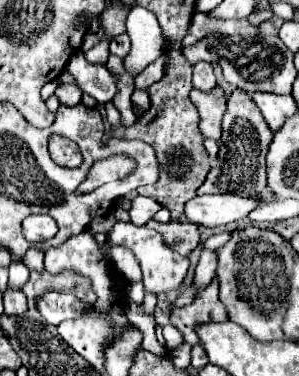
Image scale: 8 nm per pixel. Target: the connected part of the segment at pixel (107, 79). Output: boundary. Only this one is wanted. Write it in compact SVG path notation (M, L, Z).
M81 50L69 58L67 72L75 78L77 86L85 94L93 96L99 104L111 102L117 94L117 76L109 72L107 66L89 64Z

